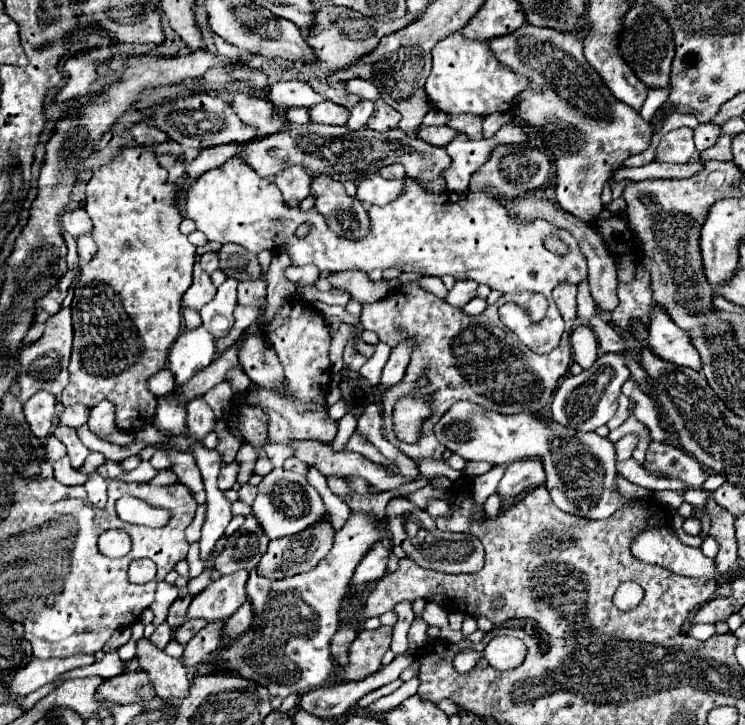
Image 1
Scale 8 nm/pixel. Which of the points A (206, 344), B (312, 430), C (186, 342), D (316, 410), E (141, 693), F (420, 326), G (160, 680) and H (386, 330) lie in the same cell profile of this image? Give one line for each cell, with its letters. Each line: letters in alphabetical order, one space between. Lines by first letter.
A C
B D
E
F H
G

